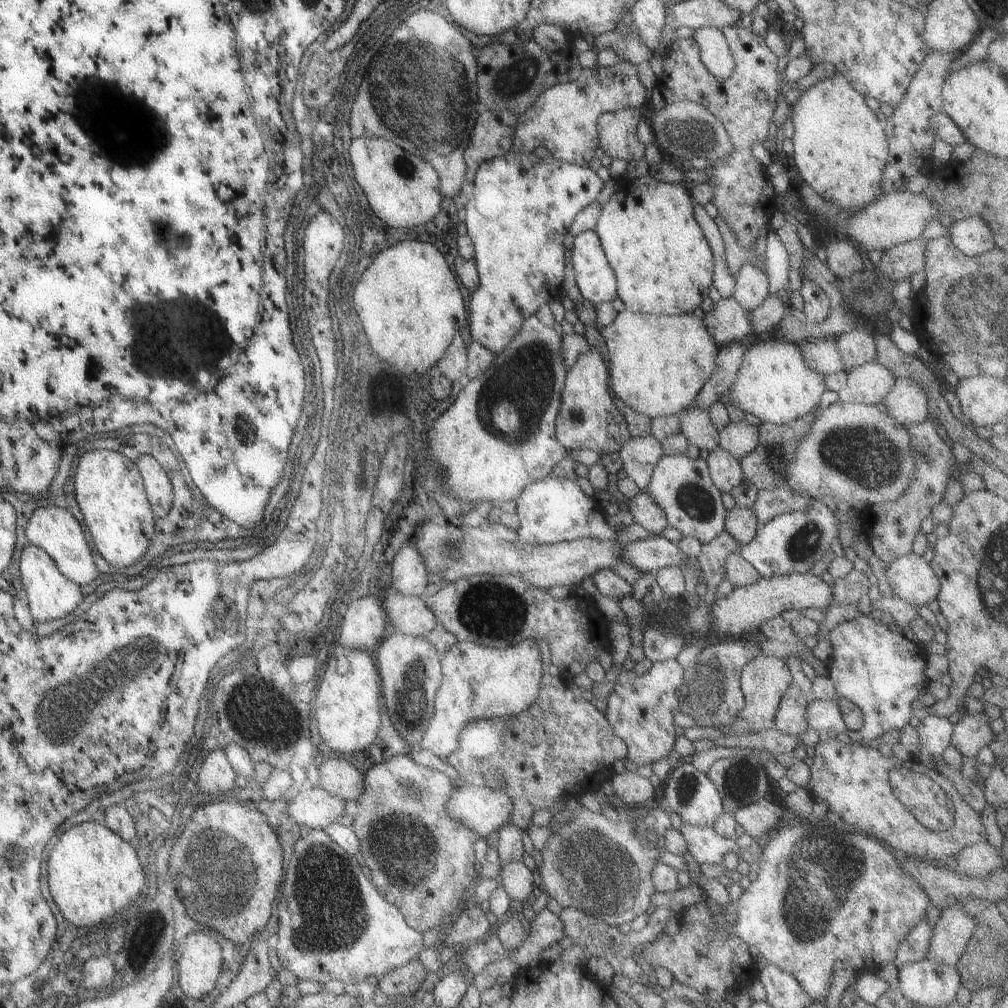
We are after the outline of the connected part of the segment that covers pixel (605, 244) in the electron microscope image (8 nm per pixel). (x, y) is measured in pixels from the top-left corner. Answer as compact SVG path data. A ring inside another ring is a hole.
M645 173L640 178L621 177L619 180L615 180L617 184L617 191L615 194L601 205L600 213L596 220L593 230L598 236L598 241L603 251L605 260L611 268L616 286L616 297L624 304L624 310L628 310L634 313L649 313L656 315L680 315L685 313L691 313L695 308L699 306L699 303L707 297L709 286L711 286L711 279L714 269L713 258L711 250L697 222L695 222L694 216L694 204L692 198L689 195L688 184L683 183L665 183L651 178L649 174Z

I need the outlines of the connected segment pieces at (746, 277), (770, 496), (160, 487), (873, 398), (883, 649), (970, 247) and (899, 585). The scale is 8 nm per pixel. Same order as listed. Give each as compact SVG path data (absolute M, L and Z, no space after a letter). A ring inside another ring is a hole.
M742 264L734 276L732 297L745 312L757 308L769 294L767 275L754 264Z
M787 486L775 490L758 490L752 504L757 526L763 526L774 516L785 512L803 510L809 506L809 500L807 495L793 494Z
M139 456L135 460L135 466L141 474L143 490L153 516L165 516L171 502L171 488L165 472L151 456Z
M871 361L846 372L843 388L837 392L839 402L874 405L893 386L894 378L887 368Z
M867 615L845 620L827 633L831 656L827 661L827 676L833 682L837 698L829 702L811 700L805 708L806 725L818 735L845 734L851 743L867 744L889 730L899 729L909 722L917 708L917 698L925 693L926 653L895 630L871 620ZM845 698L861 710L863 723L859 731L841 726L837 700Z
M966 216L953 221L949 240L962 255L972 257L994 248L991 232L979 216Z
M911 552L898 556L885 566L891 597L914 607L926 606L935 599L939 581L929 563Z

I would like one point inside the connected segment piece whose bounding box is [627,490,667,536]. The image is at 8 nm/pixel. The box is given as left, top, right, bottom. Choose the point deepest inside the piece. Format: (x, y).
(644, 511)

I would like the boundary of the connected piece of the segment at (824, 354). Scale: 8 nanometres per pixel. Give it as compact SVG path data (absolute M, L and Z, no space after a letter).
M812 338L798 345L801 350L801 360L815 372L820 372L822 375L845 372L843 364L841 364L841 356L832 339Z

